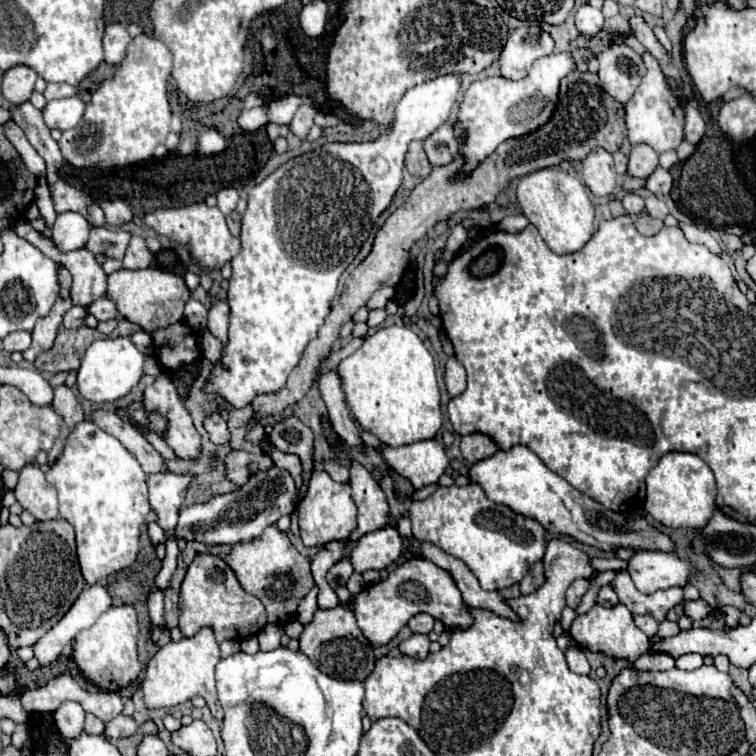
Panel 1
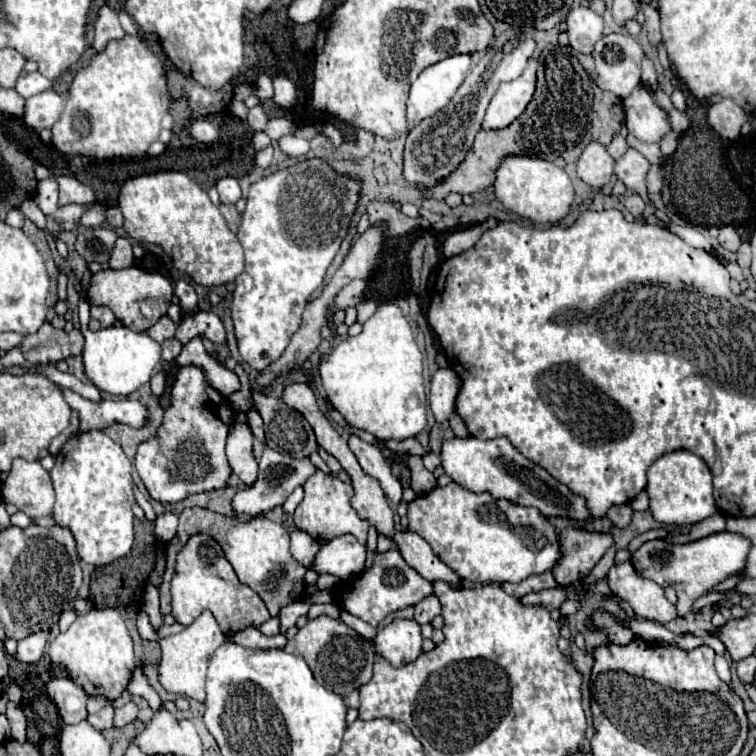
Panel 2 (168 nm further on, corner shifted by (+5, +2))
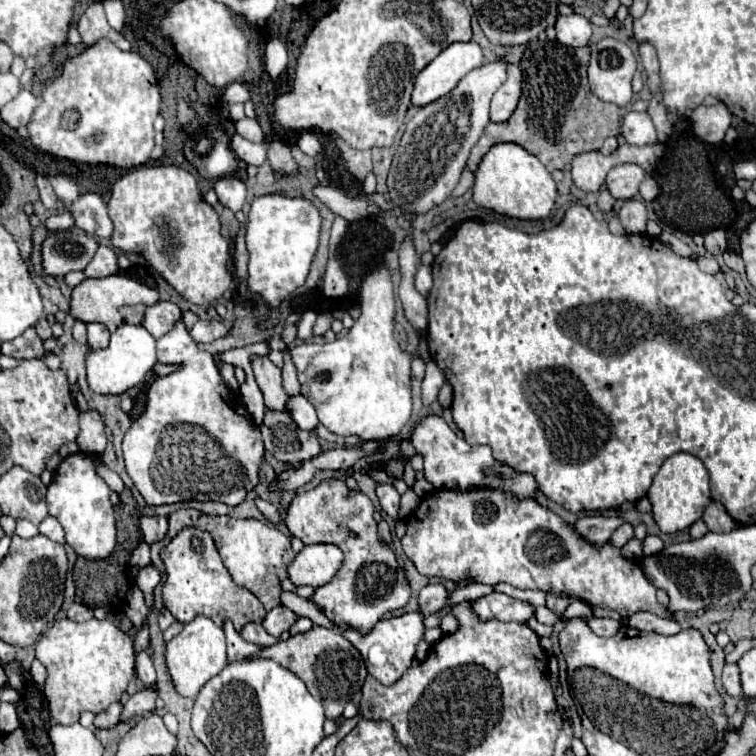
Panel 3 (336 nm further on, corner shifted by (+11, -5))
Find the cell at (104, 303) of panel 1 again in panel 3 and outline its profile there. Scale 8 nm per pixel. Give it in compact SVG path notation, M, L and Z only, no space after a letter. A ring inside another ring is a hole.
M101 323L87 325L87 347L89 349L105 349L109 345L109 331Z

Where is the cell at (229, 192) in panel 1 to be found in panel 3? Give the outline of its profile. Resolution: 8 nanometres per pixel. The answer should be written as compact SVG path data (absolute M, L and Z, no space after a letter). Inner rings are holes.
M223 177L215 183L215 191L219 201L229 207L231 211L239 211L245 205L247 199L247 185L241 179L235 177Z

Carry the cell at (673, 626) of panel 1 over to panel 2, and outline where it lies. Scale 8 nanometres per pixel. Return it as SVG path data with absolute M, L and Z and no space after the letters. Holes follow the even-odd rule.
M719 532L719 534L711 534L707 538L689 542L689 544L667 544L665 540L645 542L631 556L631 564L643 578L653 580L655 584L659 584L663 588L671 586L677 590L677 614L679 618L683 618L685 614L689 614L691 604L699 596L707 594L717 582L721 582L723 578L727 578L731 574L737 574L745 566L747 552L749 552L747 538L743 538L739 534L731 534L731 532Z

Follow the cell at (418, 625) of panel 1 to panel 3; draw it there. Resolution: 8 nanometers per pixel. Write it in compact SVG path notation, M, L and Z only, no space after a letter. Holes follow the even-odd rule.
M429 583L419 593L419 611L423 615L431 615L431 613L439 611L445 605L447 595L449 595L449 591L443 583Z

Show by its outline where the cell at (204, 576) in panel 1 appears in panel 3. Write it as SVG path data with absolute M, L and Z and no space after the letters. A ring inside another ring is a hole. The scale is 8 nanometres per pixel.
M197 527L181 529L181 533L177 533L177 537L173 537L173 541L165 545L165 549L161 549L161 561L167 575L163 583L163 603L177 621L189 623L197 615L203 615L223 627L223 621L231 619L237 631L249 621L263 621L265 609L261 601L253 593L249 593L249 589L233 583L217 553L213 537L207 531Z

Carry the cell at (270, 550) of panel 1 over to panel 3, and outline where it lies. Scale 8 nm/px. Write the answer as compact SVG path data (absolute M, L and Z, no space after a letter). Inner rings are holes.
M179 509L169 517L169 531L165 535L163 541L157 541L150 546L151 563L158 568L161 573L162 581L155 588L153 593L153 601L155 607L163 607L162 586L165 581L165 566L160 558L160 551L163 545L167 545L181 529L185 527L199 527L205 529L213 535L215 545L219 549L219 555L223 559L223 565L227 567L227 571L231 573L233 581L245 589L249 589L263 605L265 609L273 609L281 603L279 595L281 595L281 587L279 583L283 579L287 579L287 565L293 561L295 553L291 549L291 539L281 533L277 527L267 525L259 519L231 519L231 517L219 517L219 515L207 515L201 513L197 509Z

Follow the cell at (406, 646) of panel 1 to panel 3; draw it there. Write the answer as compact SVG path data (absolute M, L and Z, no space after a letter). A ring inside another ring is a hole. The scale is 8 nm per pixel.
M411 611L411 613L403 613L399 617L391 617L391 619L381 619L379 623L375 623L375 627L367 633L361 635L353 629L343 631L343 635L359 649L359 653L363 655L363 661L367 665L369 675L373 675L377 681L381 681L383 685L393 685L395 681L399 681L399 677L411 667L411 659L415 655L417 643L423 639L425 635L425 625L423 625L423 615L421 611Z

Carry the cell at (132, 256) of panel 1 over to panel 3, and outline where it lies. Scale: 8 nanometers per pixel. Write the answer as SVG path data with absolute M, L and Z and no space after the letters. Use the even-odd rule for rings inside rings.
M99 247L95 257L89 261L89 265L83 269L83 273L87 277L107 277L107 275L113 275L117 273L119 267L117 267L117 257L115 253L109 249L109 247Z

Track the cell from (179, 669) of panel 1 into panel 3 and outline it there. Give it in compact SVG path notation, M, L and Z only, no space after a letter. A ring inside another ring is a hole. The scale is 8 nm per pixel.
M195 617L193 621L185 623L183 631L179 635L175 635L167 643L165 657L167 657L169 675L171 675L171 679L175 683L175 689L183 697L195 697L199 693L199 689L205 685L205 681L213 679L229 663L225 633L211 619L207 619L207 617Z

